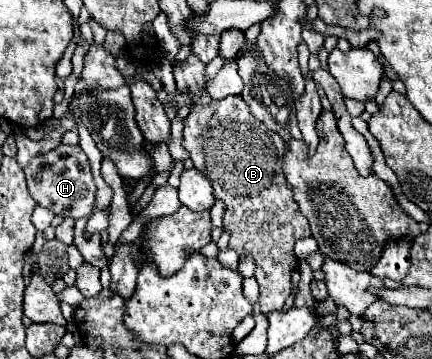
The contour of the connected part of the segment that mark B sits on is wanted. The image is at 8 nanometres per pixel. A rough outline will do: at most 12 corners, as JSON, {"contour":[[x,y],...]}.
{"contour":[[240,95],[195,108],[183,148],[281,310],[311,236],[285,142]]}

